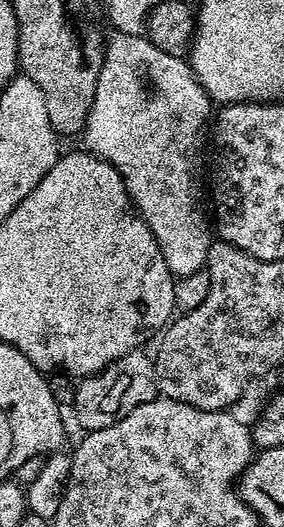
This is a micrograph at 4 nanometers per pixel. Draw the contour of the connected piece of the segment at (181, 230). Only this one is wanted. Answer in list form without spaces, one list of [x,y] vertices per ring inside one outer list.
[[[114,31],[112,35],[113,37],[110,35],[105,42],[105,64],[101,68],[101,73],[97,79],[93,105],[87,114],[87,122],[83,133],[83,139],[85,139],[84,147],[92,152],[94,156],[100,158],[100,160],[105,160],[111,166],[115,166],[115,170],[119,170],[119,174],[125,183],[125,188],[129,191],[129,199],[132,200],[133,207],[147,222],[151,234],[155,234],[155,242],[163,254],[163,262],[167,262],[167,266],[173,271],[174,277],[195,274],[208,265],[209,246],[211,243],[211,237],[209,237],[209,232],[211,236],[211,220],[207,215],[206,201],[205,204],[201,201],[201,160],[197,157],[201,152],[201,127],[205,123],[208,125],[211,120],[211,112],[209,116],[210,98],[203,90],[201,83],[195,78],[192,68],[182,57],[163,54],[163,50],[156,48],[144,35],[128,36],[118,31]]]

